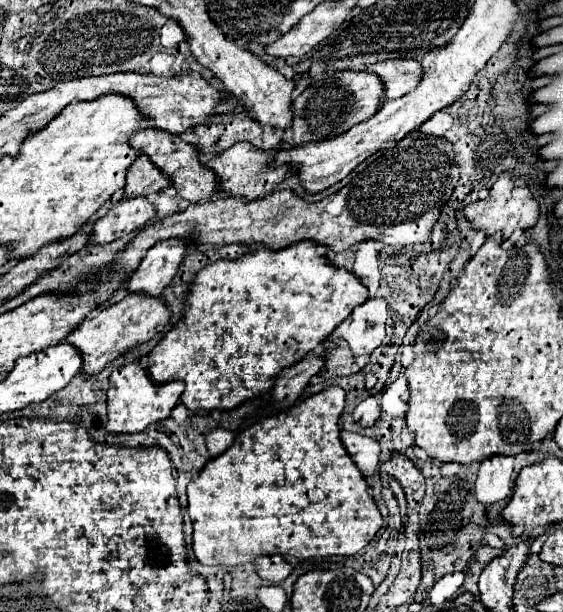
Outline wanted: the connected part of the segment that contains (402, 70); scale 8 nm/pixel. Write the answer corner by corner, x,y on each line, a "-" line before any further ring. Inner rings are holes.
386,59
362,67
368,73
374,73
384,83
384,95
388,99
402,97
416,89
420,83
420,63
416,59

